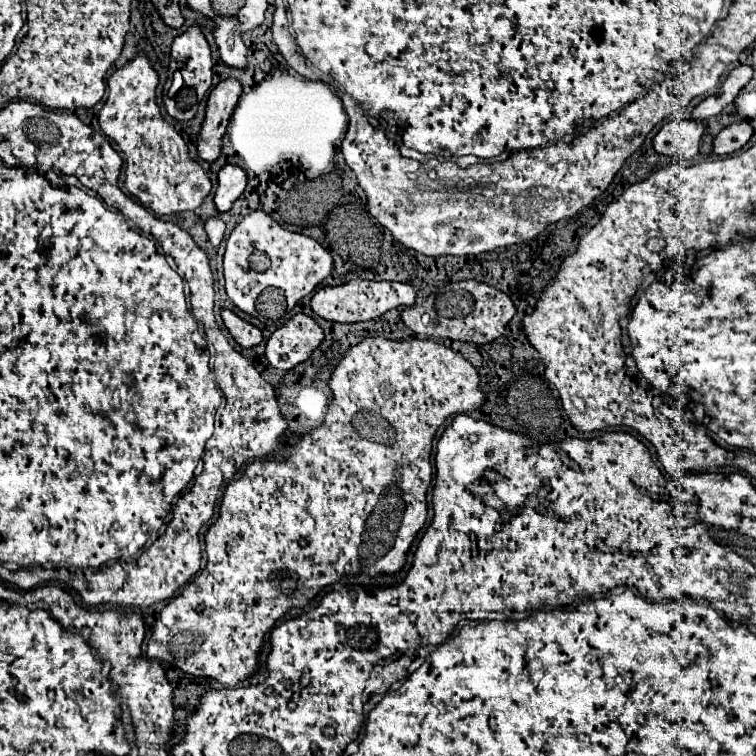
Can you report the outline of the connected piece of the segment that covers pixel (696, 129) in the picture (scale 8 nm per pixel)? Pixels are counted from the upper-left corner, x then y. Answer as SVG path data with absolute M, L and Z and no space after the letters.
M670 121L662 125L662 129L656 133L654 149L660 155L680 157L680 159L694 159L698 155L700 139L704 135L702 121Z

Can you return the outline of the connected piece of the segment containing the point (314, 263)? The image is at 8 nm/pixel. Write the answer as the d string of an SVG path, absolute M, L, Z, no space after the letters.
M256 209L246 215L230 233L224 253L224 281L232 303L244 313L258 317L266 327L274 327L294 309L316 285L334 271L332 255L312 237L286 231L266 211Z

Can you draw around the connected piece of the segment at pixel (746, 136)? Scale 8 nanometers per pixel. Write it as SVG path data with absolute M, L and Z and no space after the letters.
M732 123L716 135L714 153L730 155L734 151L740 151L750 141L752 135L754 135L754 129L750 123Z

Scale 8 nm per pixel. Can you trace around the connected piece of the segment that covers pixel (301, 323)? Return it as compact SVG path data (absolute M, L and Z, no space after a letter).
M304 313L294 315L266 341L266 357L276 369L294 369L324 341L322 327Z

